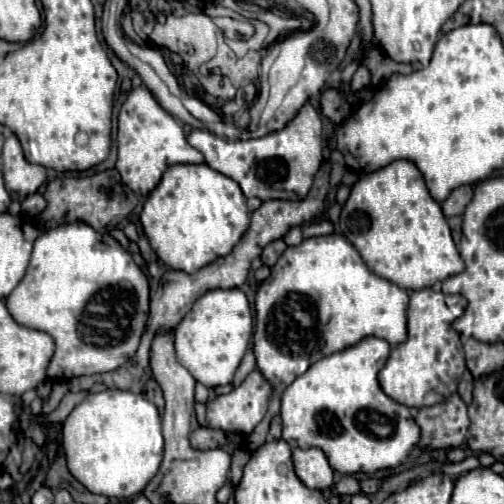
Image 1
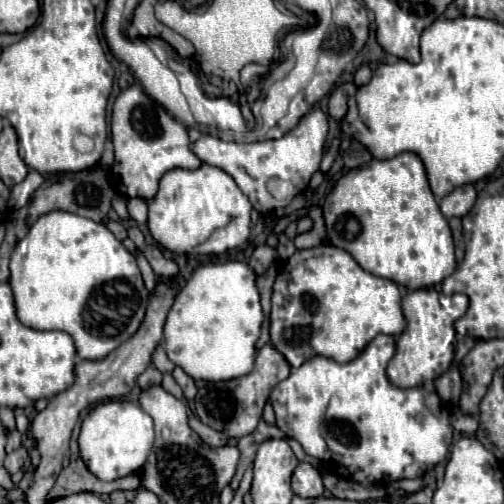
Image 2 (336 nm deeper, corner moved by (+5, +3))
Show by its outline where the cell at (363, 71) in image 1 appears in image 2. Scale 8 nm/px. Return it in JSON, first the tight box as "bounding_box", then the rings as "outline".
{"bounding_box":[329,83,355,121],"outline":[[[343,83],[339,85],[331,97],[329,97],[329,115],[335,119],[335,121],[341,121],[347,113],[347,97],[355,91],[355,87],[351,83]]]}

